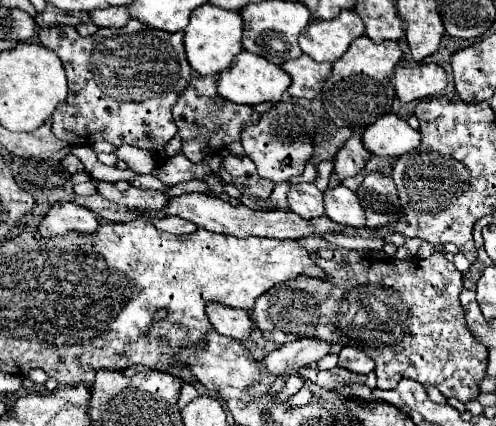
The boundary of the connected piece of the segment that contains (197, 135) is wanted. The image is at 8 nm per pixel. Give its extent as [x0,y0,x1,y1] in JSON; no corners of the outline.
[172,72,262,164]

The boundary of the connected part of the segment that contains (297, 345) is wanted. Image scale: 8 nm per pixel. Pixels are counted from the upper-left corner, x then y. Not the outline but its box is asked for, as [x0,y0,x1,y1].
[262,338,330,376]

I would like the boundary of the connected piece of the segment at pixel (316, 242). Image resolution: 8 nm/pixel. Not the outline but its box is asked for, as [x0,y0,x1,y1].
[298,236,328,252]

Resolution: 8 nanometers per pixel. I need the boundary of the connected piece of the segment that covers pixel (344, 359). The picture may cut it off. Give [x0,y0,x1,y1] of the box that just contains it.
[338,346,374,374]

